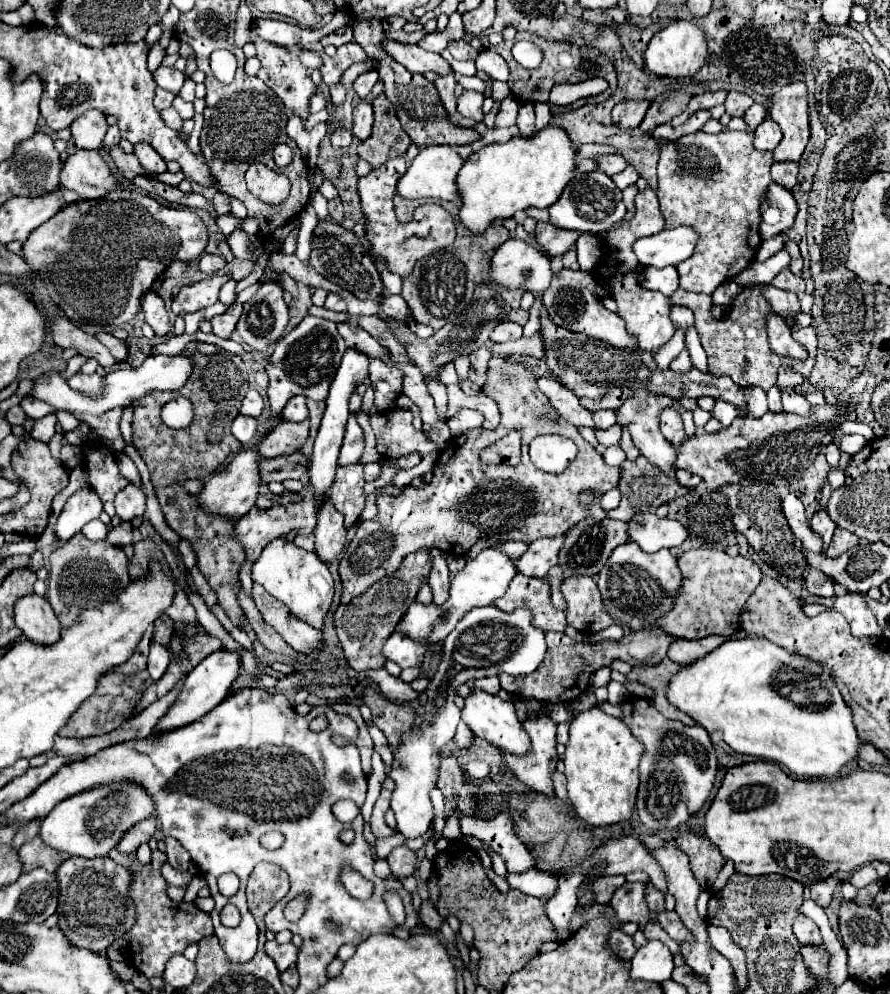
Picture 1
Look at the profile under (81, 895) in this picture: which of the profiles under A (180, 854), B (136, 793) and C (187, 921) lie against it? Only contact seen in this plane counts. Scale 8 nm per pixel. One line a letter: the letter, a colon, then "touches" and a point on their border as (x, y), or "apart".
A: apart
B: touches (88, 857)
C: touches (134, 902)

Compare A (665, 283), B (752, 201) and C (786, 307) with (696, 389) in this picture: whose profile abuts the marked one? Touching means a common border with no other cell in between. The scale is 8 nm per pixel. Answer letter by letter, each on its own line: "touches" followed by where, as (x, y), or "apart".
A: apart
B: apart
C: apart

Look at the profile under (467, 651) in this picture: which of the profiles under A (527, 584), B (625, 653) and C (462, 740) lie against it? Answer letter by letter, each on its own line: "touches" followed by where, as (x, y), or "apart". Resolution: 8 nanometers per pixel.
A: touches (515, 610)
B: touches (535, 668)
C: touches (455, 730)

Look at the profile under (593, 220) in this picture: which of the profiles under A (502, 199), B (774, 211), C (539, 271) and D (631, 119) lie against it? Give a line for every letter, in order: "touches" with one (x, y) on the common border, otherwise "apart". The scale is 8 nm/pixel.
A: touches (562, 191)
B: apart
C: apart
D: apart

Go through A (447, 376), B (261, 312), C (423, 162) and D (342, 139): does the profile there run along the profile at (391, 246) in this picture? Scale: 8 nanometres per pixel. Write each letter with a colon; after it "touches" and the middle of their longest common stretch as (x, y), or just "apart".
A: apart
B: apart
C: touches (400, 177)
D: apart

